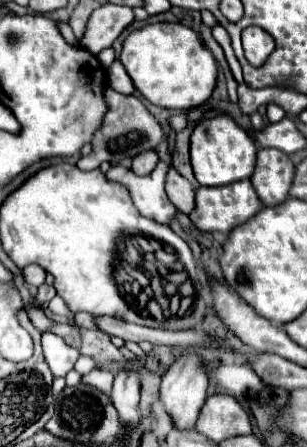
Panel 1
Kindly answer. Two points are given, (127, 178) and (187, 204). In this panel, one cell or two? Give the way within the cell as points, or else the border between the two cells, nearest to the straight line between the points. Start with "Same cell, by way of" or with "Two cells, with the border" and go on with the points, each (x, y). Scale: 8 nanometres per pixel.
Two cells, with the border (170, 166), (165, 179), (164, 186), (169, 201), (171, 201), (171, 203), (173, 203), (173, 205), (175, 205), (175, 207), (178, 210)

